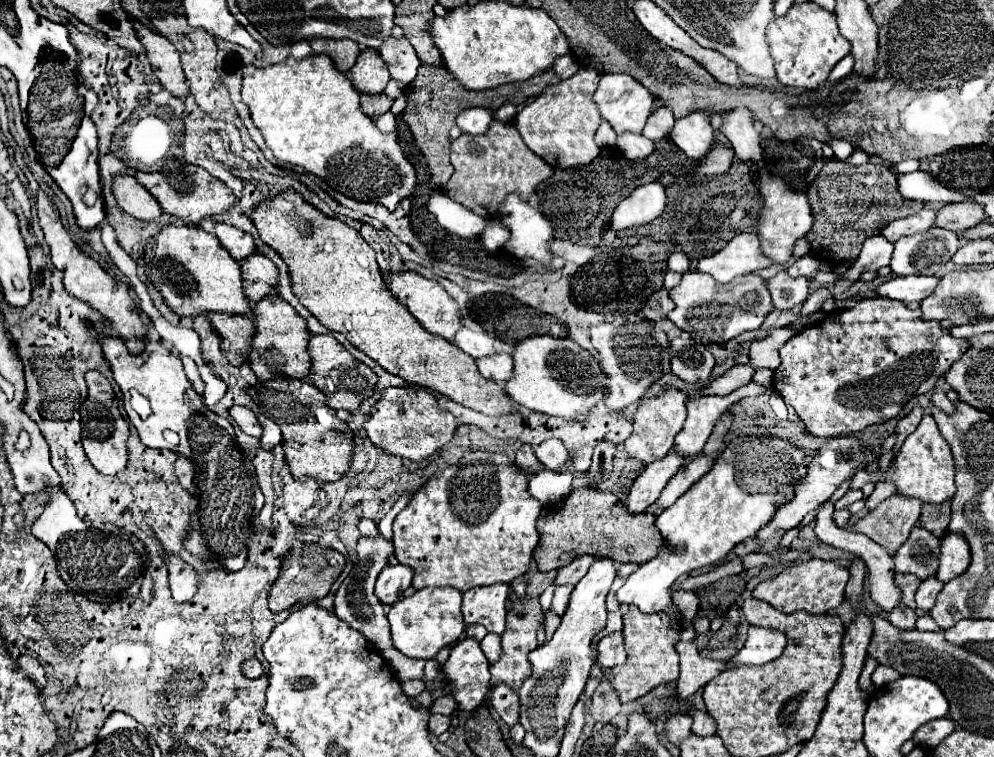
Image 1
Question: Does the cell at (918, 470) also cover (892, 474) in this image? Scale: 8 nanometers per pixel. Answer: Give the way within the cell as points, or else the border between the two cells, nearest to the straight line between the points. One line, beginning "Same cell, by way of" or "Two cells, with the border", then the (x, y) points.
Same cell, by way of (905, 475)

